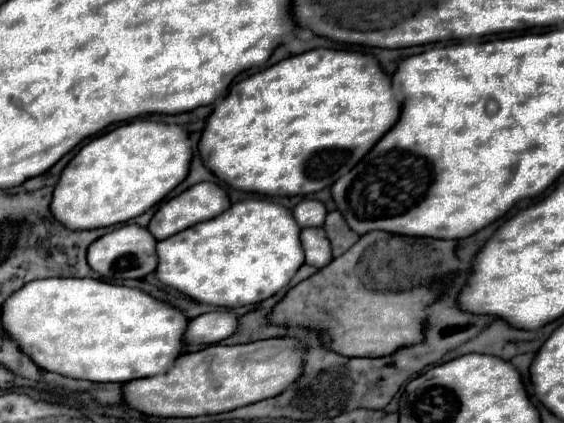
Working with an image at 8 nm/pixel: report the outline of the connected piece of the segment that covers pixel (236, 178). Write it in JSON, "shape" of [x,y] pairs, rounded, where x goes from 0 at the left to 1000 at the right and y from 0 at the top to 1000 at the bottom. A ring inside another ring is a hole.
{"shape":[[[551,116],[544,125],[502,139],[452,177],[434,182],[431,191],[424,191],[420,201],[410,206],[406,225],[381,253],[378,272],[367,281],[363,305],[360,305],[360,324],[353,338],[353,357],[356,357],[356,376],[360,385],[388,418],[395,423],[402,437],[410,437],[413,447],[427,447],[427,452],[449,452],[449,456],[466,456],[466,461],[551,461],[562,456],[576,442],[587,442],[605,414],[619,409],[665,343],[668,333],[690,310],[697,305],[697,296],[704,291],[704,277],[711,267],[711,229],[693,191],[693,182],[679,168],[676,149],[661,135],[661,130],[647,130],[637,121],[615,121],[615,116]]]}

